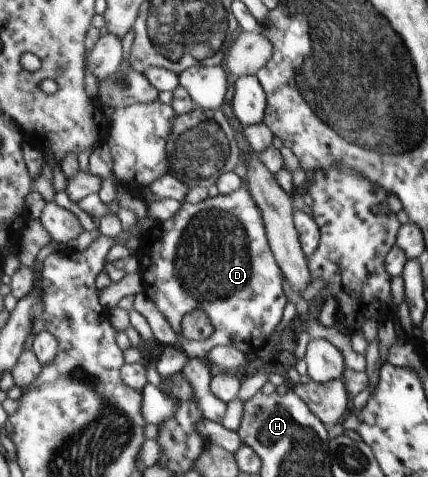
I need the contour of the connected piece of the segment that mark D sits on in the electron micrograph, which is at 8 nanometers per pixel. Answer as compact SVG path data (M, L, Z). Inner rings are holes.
M243 185L236 192L230 194L218 194L215 197L208 197L207 199L198 202L196 204L190 202L183 202L182 208L163 223L159 222L150 232L146 232L141 236L142 242L140 242L140 248L136 252L136 256L140 258L140 264L142 264L141 272L144 274L144 286L146 286L145 293L148 296L152 296L152 300L156 300L158 308L164 310L164 318L168 320L168 324L172 326L174 332L180 334L181 332L181 319L192 312L192 310L204 310L206 316L210 318L212 326L214 326L214 333L210 334L210 337L204 341L195 341L193 339L184 338L180 336L181 340L178 340L181 350L186 352L188 359L191 358L204 358L210 352L211 348L218 345L234 346L238 348L245 355L256 355L266 353L264 346L270 342L270 336L274 334L274 328L280 324L282 320L282 310L286 306L286 296L284 296L284 290L282 290L282 273L283 270L279 266L279 262L275 258L273 249L271 248L270 242L266 242L266 224L263 220L262 210L258 210L258 205L255 199L251 196L251 193Z

